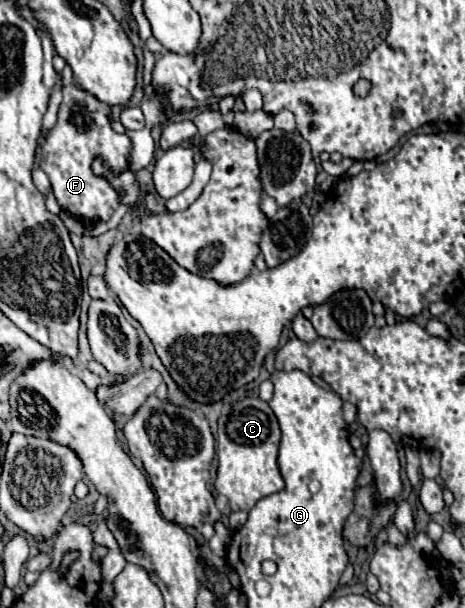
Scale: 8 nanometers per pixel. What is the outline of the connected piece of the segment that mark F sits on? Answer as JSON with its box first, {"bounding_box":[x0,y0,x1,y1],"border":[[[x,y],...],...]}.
{"bounding_box":[41,83,131,223],"border":[[[75,83],[63,87],[63,101],[57,113],[55,127],[47,133],[45,143],[41,147],[41,169],[47,173],[53,195],[63,211],[69,211],[81,221],[99,223],[109,221],[115,209],[119,207],[119,195],[111,181],[103,175],[95,175],[91,171],[93,161],[97,157],[107,163],[107,169],[113,173],[125,171],[129,163],[131,139],[127,135],[119,135],[111,127],[111,107],[95,95],[79,89]]]}

